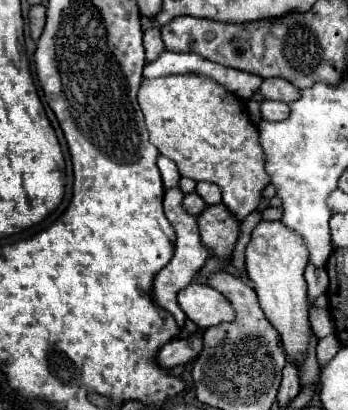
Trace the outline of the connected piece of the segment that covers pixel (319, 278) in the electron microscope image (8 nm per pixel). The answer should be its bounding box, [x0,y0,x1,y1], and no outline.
[305,265,329,307]

